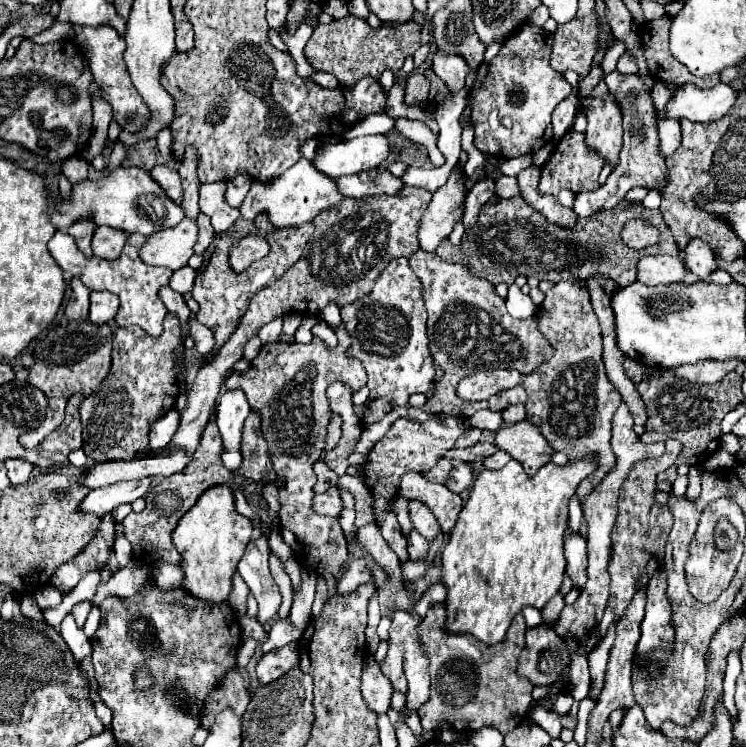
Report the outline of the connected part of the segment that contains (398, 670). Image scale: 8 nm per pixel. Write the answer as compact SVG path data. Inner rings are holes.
M393 643L389 645L387 657L381 661L381 671L393 683L395 689L407 689L407 681L405 681L403 667L401 667L401 647L399 645L393 645Z

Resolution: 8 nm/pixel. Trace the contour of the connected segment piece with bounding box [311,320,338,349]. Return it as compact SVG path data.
M319 320L318 323L312 328L311 332L314 336L320 338L330 349L335 348L338 344L335 332L324 320Z

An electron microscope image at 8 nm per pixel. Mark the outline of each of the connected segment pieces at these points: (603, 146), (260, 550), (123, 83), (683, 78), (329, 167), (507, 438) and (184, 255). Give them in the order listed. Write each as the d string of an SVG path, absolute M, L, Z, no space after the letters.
M611 95L593 99L587 109L587 145L593 153L599 153L607 165L619 165L619 153L623 145L621 109Z
M267 531L261 533L259 539L247 545L245 555L239 561L239 573L259 603L259 615L257 615L259 623L271 621L279 613L279 605L281 605L281 593L269 571L269 555L271 549L269 549L269 531Z
M74 25L73 32L74 41L81 47L85 59L89 61L101 97L113 107L113 119L123 127L123 131L131 133L139 131L149 119L149 109L147 105L143 105L143 99L131 85L131 77L127 73L127 67L123 65L125 39L111 25L97 25L97 27Z
M665 15L661 19L649 21L641 27L639 35L643 41L643 51L647 57L647 63L651 67L651 75L655 79L669 81L673 85L685 85L685 83L695 83L701 89L715 87L719 83L719 75L713 77L695 77L683 63L675 61L669 51L669 27L671 27L673 17Z
M367 135L325 145L317 151L313 165L329 177L343 177L375 169L385 163L389 155L391 143L385 135Z
M519 421L513 425L505 425L497 431L495 445L505 449L513 459L517 459L529 475L535 475L539 467L551 461L551 447L547 445L543 433L531 425L531 421Z
M185 217L179 227L163 229L147 237L145 247L141 249L141 259L149 265L163 265L169 269L181 269L187 265L193 255L193 245L197 243L199 227L195 219Z

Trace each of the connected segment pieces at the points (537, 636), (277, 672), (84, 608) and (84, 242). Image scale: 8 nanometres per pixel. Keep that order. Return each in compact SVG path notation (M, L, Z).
M539 625L539 627L531 627L525 633L525 647L519 655L519 665L517 665L517 673L519 677L529 679L533 685L551 685L553 681L557 681L563 673L563 667L569 665L569 653L567 653L567 645L565 641L553 631L553 627L549 625Z
M289 643L285 647L277 647L261 657L257 665L257 677L261 685L267 685L275 681L277 677L283 677L289 669L299 665L299 649L295 643Z
M83 601L83 603L77 603L75 607L73 607L73 617L75 617L75 621L77 621L77 625L79 627L83 627L83 621L87 619L87 613L89 613L89 609L91 609L91 603L89 601Z
M85 217L85 219L75 221L67 231L75 237L79 249L81 249L85 255L93 255L91 239L93 239L93 235L95 235L95 229L97 229L97 225L93 223L93 219L91 219L91 217Z

